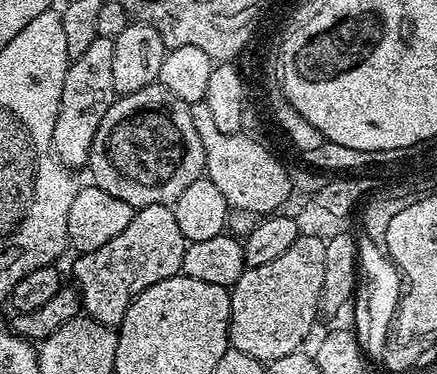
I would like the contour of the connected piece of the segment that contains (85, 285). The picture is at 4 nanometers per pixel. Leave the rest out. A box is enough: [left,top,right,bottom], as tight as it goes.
[72,205,186,326]

